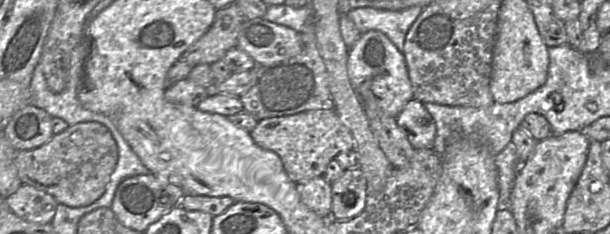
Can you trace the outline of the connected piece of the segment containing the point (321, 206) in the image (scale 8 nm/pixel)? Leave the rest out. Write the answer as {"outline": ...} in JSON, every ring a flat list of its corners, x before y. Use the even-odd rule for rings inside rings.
{"outline":[[323,177,296,184,301,201,310,210,323,218,331,217,332,190]]}

